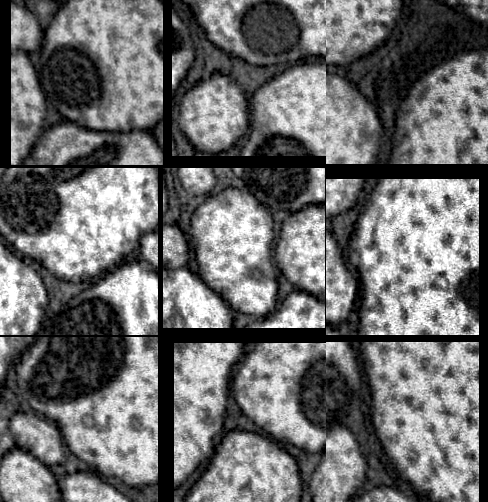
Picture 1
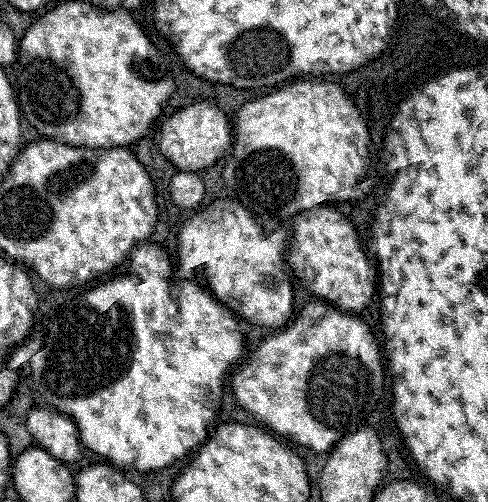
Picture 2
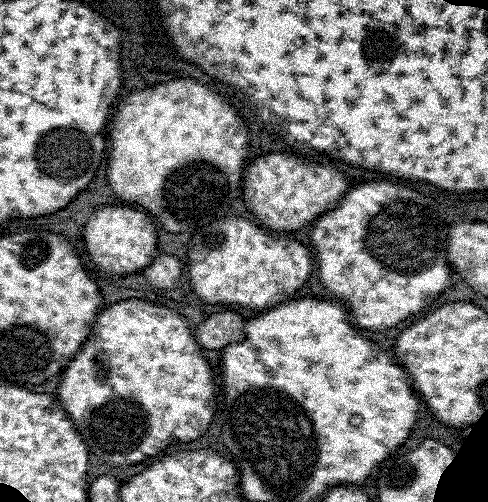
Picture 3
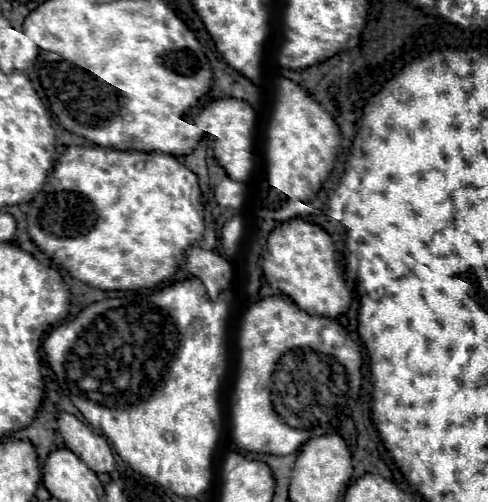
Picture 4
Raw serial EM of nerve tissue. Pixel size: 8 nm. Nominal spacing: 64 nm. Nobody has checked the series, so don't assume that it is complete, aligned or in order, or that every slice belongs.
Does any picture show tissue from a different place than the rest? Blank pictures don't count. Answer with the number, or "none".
none

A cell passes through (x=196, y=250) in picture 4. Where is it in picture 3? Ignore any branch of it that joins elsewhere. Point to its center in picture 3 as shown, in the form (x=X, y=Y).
(x=215, y=331)

